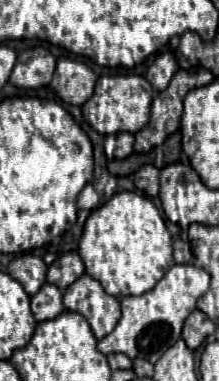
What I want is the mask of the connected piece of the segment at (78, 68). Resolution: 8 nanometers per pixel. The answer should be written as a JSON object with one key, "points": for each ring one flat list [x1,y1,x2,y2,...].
{"points":[[59,59,51,87,65,103,83,105,91,97,95,81,97,75,89,65,75,59]]}

